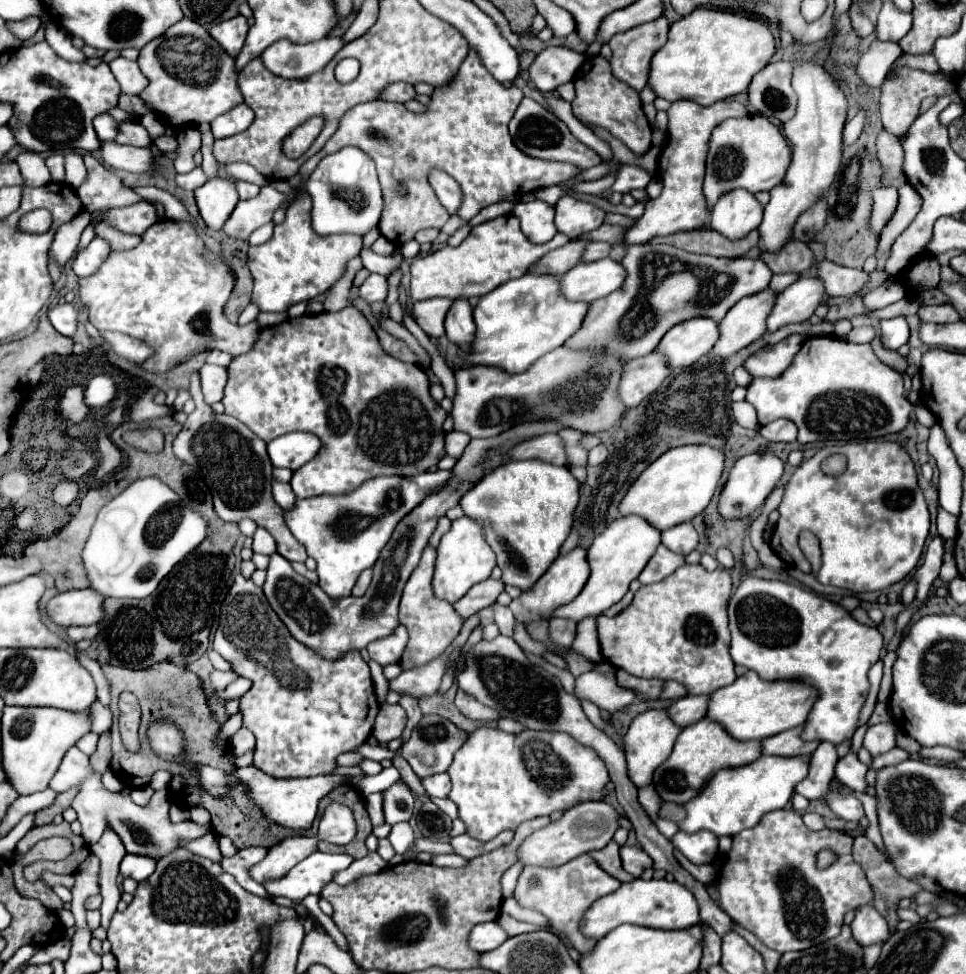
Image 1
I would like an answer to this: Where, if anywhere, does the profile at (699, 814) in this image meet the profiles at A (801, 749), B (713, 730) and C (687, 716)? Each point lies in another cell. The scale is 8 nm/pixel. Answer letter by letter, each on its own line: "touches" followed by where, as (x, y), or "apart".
A: touches (785, 756)
B: touches (717, 772)
C: apart

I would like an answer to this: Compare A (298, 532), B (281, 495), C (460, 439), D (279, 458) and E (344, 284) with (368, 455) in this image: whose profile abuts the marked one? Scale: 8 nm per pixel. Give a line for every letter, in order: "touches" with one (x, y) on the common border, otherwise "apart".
A: touches (360, 484)
B: touches (292, 489)
C: touches (443, 444)
D: touches (306, 432)
E: touches (338, 309)

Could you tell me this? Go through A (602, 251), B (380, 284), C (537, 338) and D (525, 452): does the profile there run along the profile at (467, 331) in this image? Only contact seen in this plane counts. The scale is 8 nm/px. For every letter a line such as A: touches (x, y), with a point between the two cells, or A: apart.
A: apart
B: apart
C: touches (475, 328)
D: apart

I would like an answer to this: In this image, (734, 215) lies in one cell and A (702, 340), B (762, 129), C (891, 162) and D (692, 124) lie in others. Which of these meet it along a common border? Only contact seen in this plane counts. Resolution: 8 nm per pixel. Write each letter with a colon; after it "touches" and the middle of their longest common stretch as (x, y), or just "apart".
A: apart
B: touches (731, 190)
C: apart
D: touches (709, 217)

